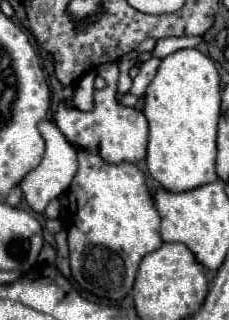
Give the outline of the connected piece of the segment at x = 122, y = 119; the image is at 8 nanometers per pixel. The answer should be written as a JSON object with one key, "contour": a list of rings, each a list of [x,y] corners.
{"contour":[[[116,62],[101,65],[98,73],[105,80],[106,86],[103,91],[95,91],[95,109],[89,113],[81,113],[61,103],[55,113],[57,127],[75,147],[91,149],[93,153],[99,153],[107,163],[137,163],[147,153],[147,119],[139,109],[123,107],[117,101],[119,67]]]}

